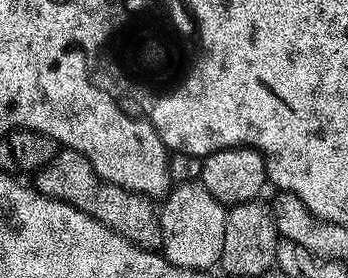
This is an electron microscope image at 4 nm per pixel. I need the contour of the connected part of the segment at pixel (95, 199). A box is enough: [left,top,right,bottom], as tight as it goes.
[35,149,160,251]

